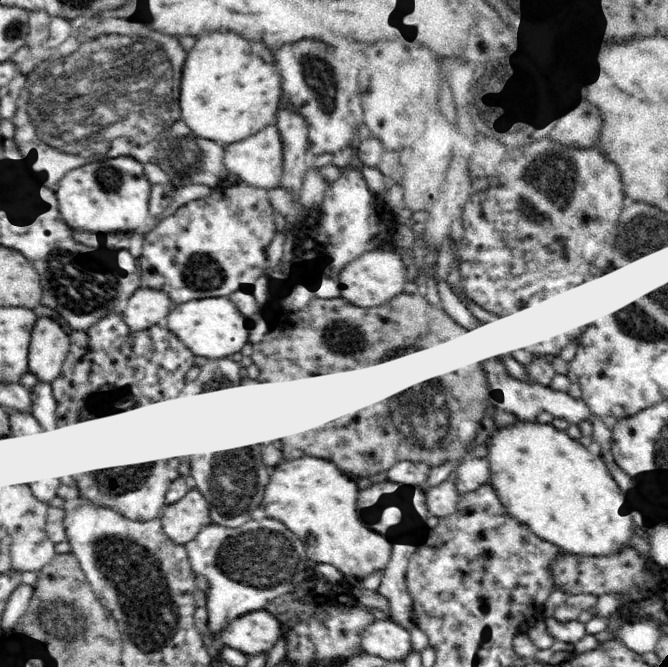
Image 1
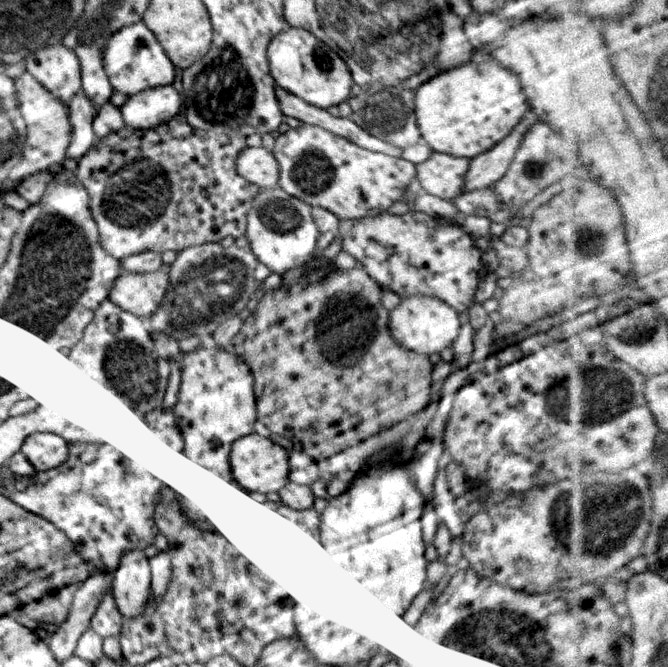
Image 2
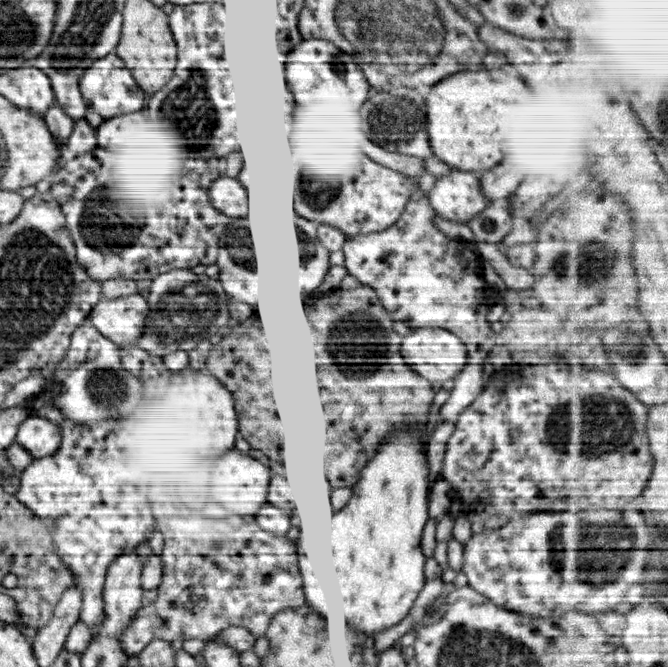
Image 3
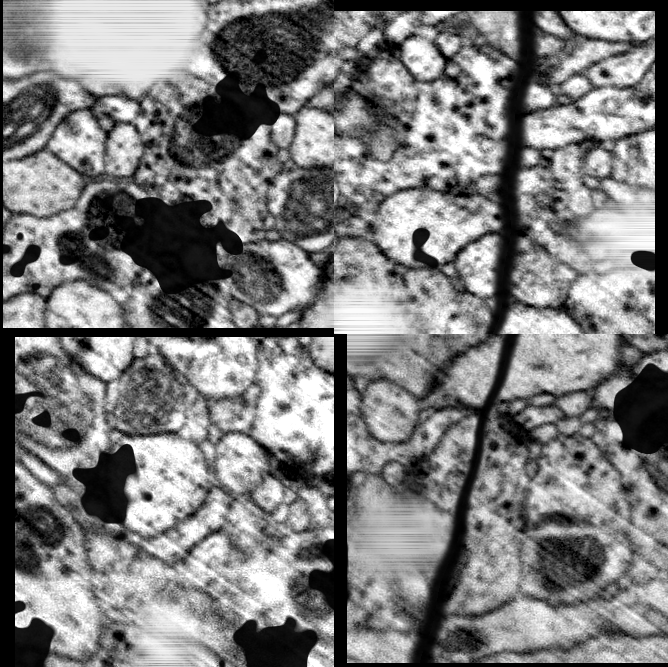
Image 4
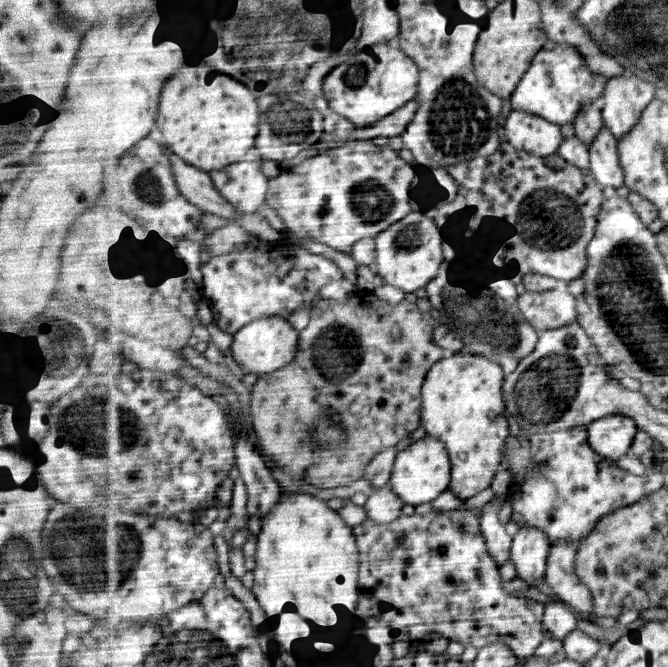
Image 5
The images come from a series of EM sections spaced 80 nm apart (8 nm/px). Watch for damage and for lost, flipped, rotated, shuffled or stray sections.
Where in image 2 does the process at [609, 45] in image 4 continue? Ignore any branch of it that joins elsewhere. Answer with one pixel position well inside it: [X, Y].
[85, 604]

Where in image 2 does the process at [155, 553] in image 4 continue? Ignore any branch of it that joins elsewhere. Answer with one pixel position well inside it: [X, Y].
[490, 166]

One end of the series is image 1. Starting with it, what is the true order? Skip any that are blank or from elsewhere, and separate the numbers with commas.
1, 5, 2, 3, 4

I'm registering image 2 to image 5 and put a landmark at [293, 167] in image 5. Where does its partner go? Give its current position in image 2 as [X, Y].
[383, 153]

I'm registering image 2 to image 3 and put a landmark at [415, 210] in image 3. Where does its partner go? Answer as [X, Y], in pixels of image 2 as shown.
[410, 192]

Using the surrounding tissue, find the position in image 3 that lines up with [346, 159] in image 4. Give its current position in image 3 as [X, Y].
[134, 361]

